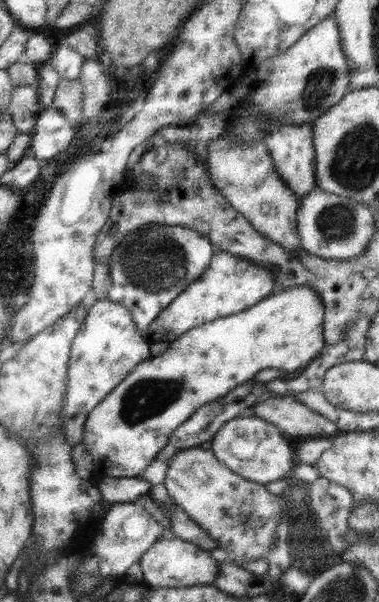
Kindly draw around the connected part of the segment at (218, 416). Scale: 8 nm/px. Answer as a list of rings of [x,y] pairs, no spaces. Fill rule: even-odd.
[[[251,379],[233,388],[226,396],[197,408],[195,412],[192,413],[192,416],[188,418],[188,421],[180,424],[180,426],[176,428],[176,431],[170,435],[168,444],[158,453],[158,456],[156,456],[154,460],[150,461],[146,470],[136,477],[149,482],[151,486],[162,484],[167,475],[170,459],[179,450],[184,450],[191,446],[200,446],[203,442],[210,441],[226,422],[243,415],[248,415],[257,402],[260,402],[264,398],[270,398],[271,396],[274,397],[275,394],[269,390],[266,385]]]

